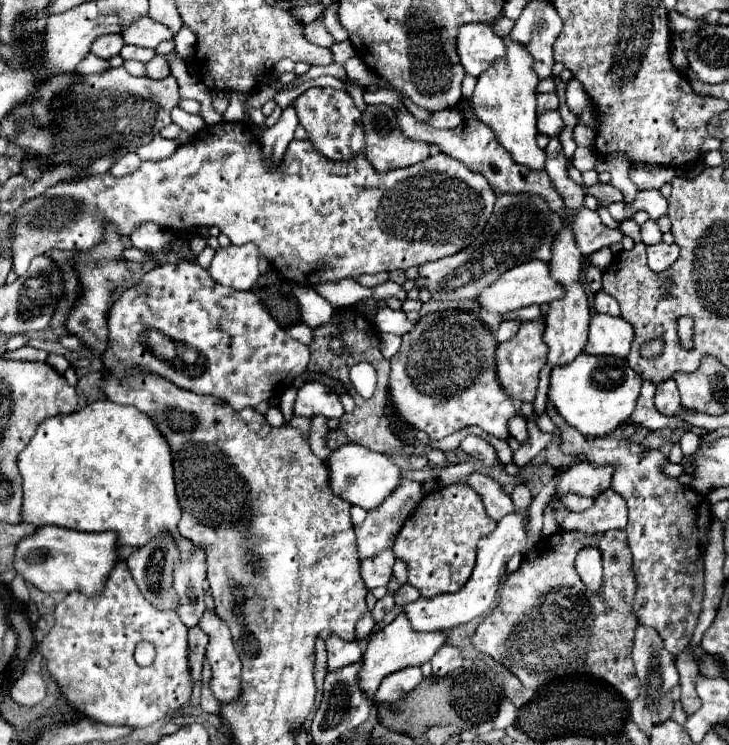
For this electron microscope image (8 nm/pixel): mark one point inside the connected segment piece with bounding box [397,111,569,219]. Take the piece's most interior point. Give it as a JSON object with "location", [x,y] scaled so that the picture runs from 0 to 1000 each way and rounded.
{"location":[649,192]}

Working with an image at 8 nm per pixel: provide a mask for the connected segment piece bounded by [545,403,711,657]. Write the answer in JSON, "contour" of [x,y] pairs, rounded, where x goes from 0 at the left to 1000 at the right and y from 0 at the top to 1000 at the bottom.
{"contour":[[[750,541],[748,552],[756,560],[756,565],[767,573],[767,589],[770,589],[767,603],[775,611],[802,613],[802,619],[813,627],[838,624],[844,630],[838,656],[849,662],[860,672],[860,681],[863,681],[863,702],[857,713],[860,713],[863,734],[868,742],[868,766],[874,777],[874,796],[868,807],[868,823],[874,834],[882,842],[896,842],[904,850],[904,855],[909,858],[912,871],[923,882],[929,882],[931,877],[942,871],[953,877],[953,871],[948,868],[948,855],[956,842],[962,809],[964,809],[964,777],[967,777],[967,750],[964,748],[967,748],[967,737],[973,732],[973,715],[975,715],[975,678],[964,674],[964,664],[959,664],[956,659],[951,662],[951,656],[934,651],[929,643],[915,640],[909,635],[909,624],[915,621],[915,613],[907,605],[885,603],[860,589],[844,589],[844,587],[808,589],[797,584],[789,573],[781,573],[781,568],[770,562],[770,557],[761,552],[756,541]]]}

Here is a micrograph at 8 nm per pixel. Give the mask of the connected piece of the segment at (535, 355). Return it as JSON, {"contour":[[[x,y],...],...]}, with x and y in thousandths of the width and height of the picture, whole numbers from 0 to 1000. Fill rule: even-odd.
{"contour":[[[748,431],[715,434],[712,444],[698,458],[682,466],[682,503],[693,525],[704,536],[723,538],[723,541],[734,538],[737,517],[739,517],[739,498],[748,490],[748,477],[750,477],[750,466],[745,460],[745,444],[748,444]]]}

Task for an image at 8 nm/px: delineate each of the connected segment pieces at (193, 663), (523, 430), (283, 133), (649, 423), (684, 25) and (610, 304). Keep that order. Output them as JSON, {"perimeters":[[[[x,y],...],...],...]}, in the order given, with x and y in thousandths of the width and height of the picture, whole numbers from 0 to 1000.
{"perimeters":[[[[276,842],[259,844],[259,895],[265,901],[265,914],[273,914],[276,909],[276,890],[284,863],[287,863],[287,852]]],[[[706,557],[706,560],[698,565],[698,579],[701,579],[701,584],[704,584],[715,597],[723,595],[723,589],[726,589],[723,565],[720,565],[715,557]]],[[[396,141],[394,146],[388,146],[388,154],[377,165],[377,170],[369,170],[361,176],[355,189],[358,189],[358,200],[366,221],[380,221],[385,216],[385,208],[391,205],[391,197],[402,187],[402,176],[407,168],[410,168],[410,160],[407,160],[405,144]]],[[[885,511],[879,519],[879,530],[874,536],[871,552],[857,565],[857,570],[879,570],[879,573],[888,573],[893,579],[912,576],[912,573],[920,573],[920,576],[942,573],[940,565],[920,565],[915,557],[907,557],[896,544],[896,530],[898,530],[898,514]]],[[[927,13],[916,17],[915,27],[918,38],[926,44],[937,44],[941,42],[955,43],[971,32],[966,26],[949,27],[938,20],[934,20]]],[[[819,391],[819,393],[813,396],[813,415],[816,415],[819,420],[849,423],[849,409],[846,409],[846,404],[844,404],[838,396],[833,396],[830,391]]]]}

